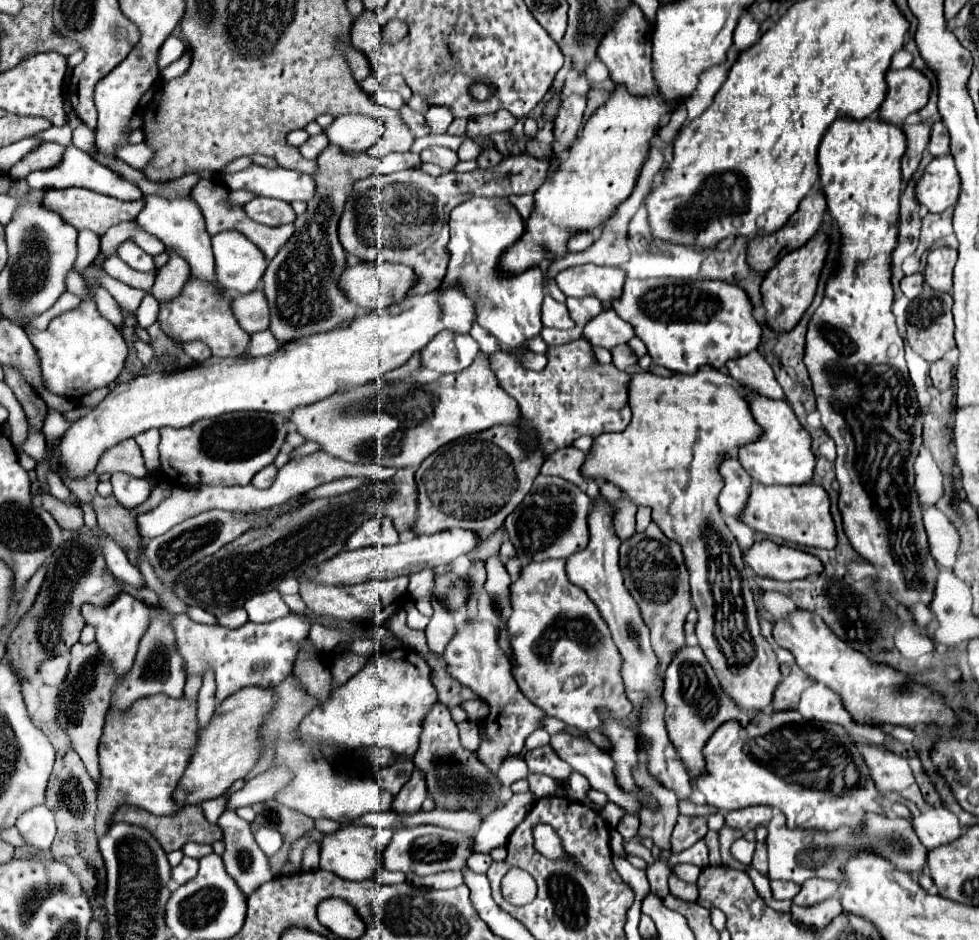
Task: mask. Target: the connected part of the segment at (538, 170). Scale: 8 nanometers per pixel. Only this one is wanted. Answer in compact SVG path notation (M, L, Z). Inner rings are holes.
M510 156L492 170L446 172L438 178L432 178L422 168L408 168L386 176L368 176L356 182L352 194L348 196L338 226L340 244L362 262L388 260L412 268L416 274L416 282L412 286L440 286L448 264L444 244L448 242L450 210L474 196L504 198L510 194L532 194L544 184L546 174L546 160Z

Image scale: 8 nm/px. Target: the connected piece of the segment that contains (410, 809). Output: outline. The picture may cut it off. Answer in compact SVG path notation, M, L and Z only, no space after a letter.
M414 770L412 778L402 786L402 790L394 796L392 802L392 812L398 812L400 816L410 816L416 814L422 806L426 798L426 790L424 790L424 776Z

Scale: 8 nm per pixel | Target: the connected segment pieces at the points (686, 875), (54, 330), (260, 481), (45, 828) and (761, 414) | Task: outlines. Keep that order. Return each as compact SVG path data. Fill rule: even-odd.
M676 864L676 866L672 868L672 872L686 882L697 882L701 869L694 864Z
M86 278L88 296L80 302L80 306L54 318L46 330L34 330L30 334L30 342L34 344L40 358L44 386L50 392L66 396L70 400L80 400L92 390L114 382L128 354L122 334L114 328L110 320L102 318L96 308L96 298L92 290L98 286L100 282L90 282L90 278Z
M270 464L270 466L262 468L262 470L252 478L252 486L256 486L256 488L268 488L268 486L272 486L276 474L278 474L278 468L276 468L274 464Z
M44 804L34 806L20 814L16 828L20 830L26 846L32 846L36 850L48 850L56 834L54 814Z
M748 394L748 400L750 400L752 416L762 426L764 436L758 442L752 442L738 450L738 460L744 466L744 470L752 476L752 480L766 486L808 484L814 476L814 466L816 466L810 432L798 422L788 402L770 400L766 396L750 396L750 394Z

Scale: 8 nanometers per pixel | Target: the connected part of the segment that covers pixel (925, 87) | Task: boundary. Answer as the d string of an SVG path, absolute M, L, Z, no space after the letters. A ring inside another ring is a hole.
M912 66L890 70L886 82L888 94L880 106L880 118L894 124L902 124L908 114L922 110L932 90L930 78Z

